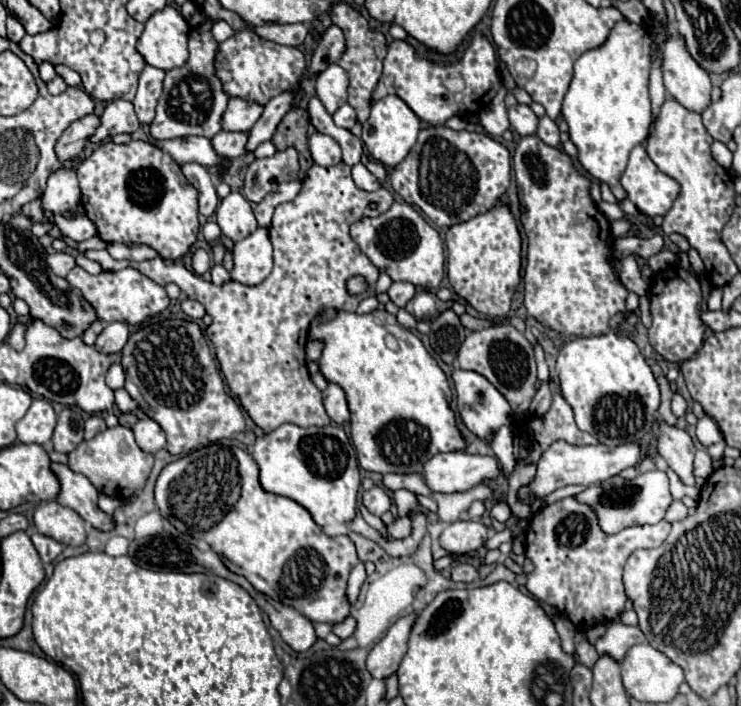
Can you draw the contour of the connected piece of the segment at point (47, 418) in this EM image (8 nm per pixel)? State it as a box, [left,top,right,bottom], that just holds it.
[15,399,57,445]

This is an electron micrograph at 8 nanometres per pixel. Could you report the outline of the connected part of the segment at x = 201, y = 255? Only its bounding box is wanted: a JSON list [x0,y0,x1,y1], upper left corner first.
[191,249,211,275]

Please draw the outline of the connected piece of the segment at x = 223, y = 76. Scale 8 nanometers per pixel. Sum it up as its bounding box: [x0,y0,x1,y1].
[215,29,305,105]

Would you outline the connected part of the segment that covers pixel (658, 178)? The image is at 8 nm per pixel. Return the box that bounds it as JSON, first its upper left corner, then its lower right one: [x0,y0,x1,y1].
[621,145,679,217]

